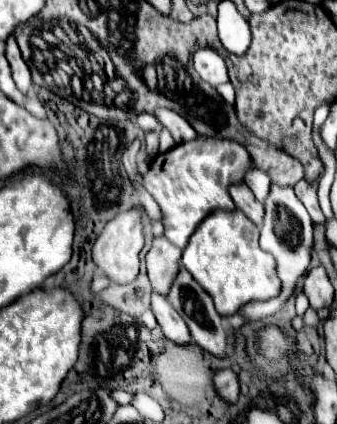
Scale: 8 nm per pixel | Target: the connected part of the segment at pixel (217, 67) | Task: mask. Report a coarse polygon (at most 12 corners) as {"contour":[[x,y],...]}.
{"contour":[[197,49],[195,71],[211,87],[229,81],[225,61],[213,49]]}

